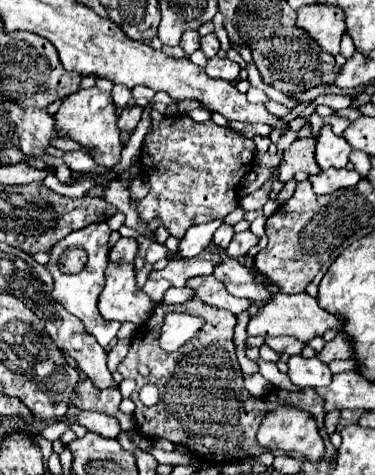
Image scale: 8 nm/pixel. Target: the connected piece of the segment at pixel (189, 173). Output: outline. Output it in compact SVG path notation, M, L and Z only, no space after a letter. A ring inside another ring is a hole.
M164 116L158 128L150 124L150 130L142 142L140 164L142 174L150 182L150 192L148 198L138 202L140 216L146 222L160 218L162 224L170 230L170 234L176 238L184 238L186 230L194 224L224 218L234 208L238 208L236 192L242 178L254 168L254 152L256 152L254 140L244 138L232 128L220 128L212 120L198 124L190 116Z

